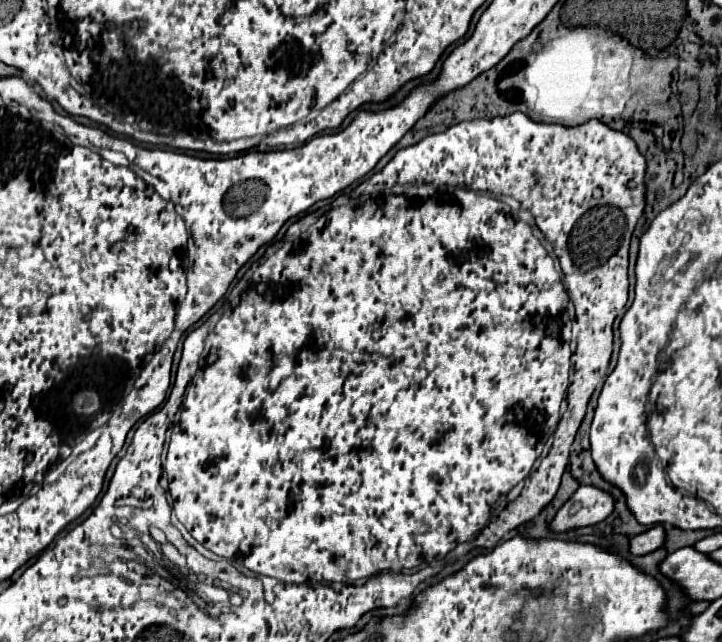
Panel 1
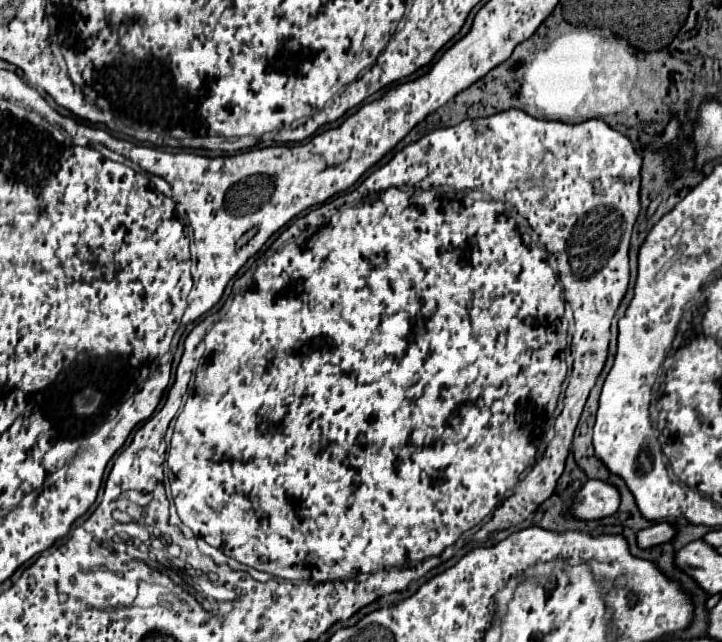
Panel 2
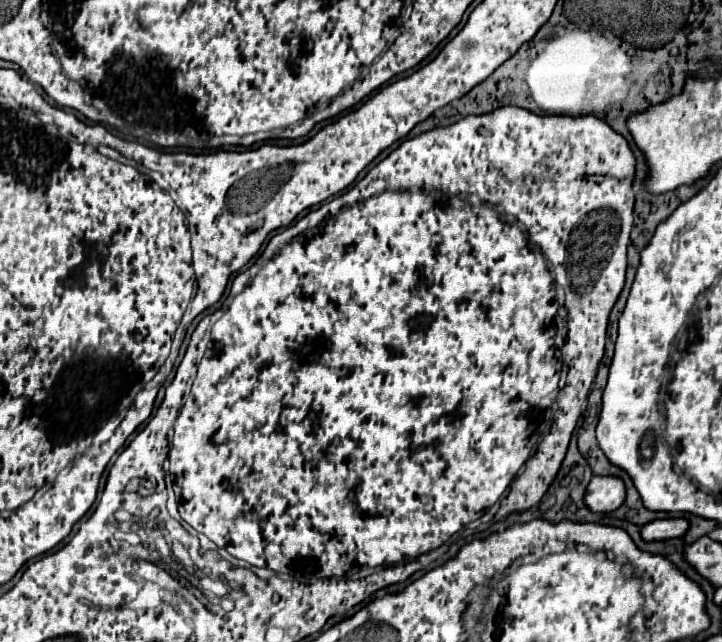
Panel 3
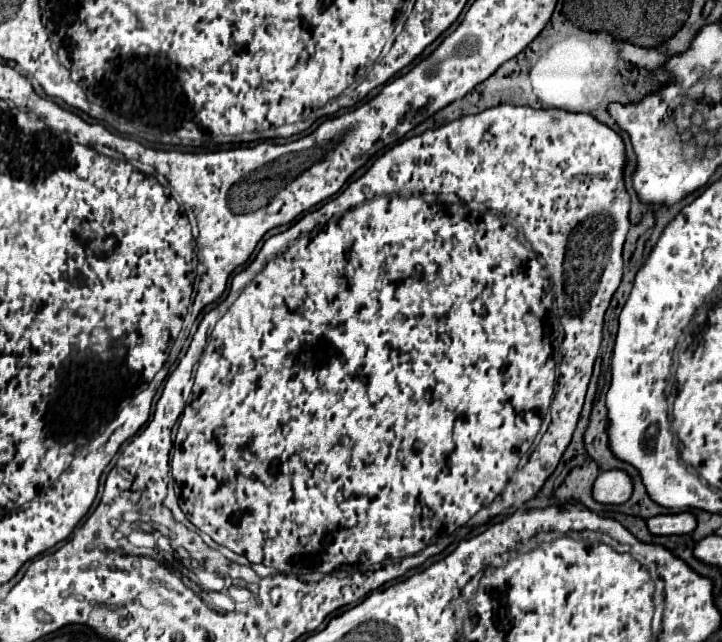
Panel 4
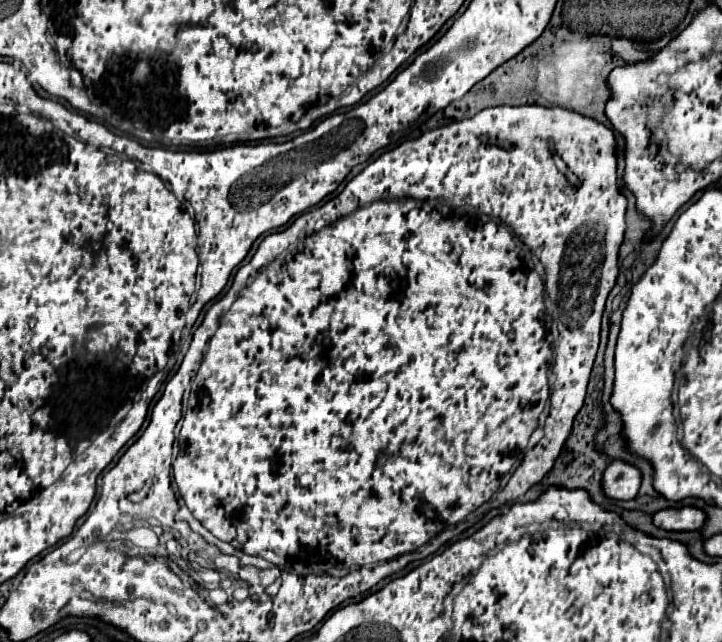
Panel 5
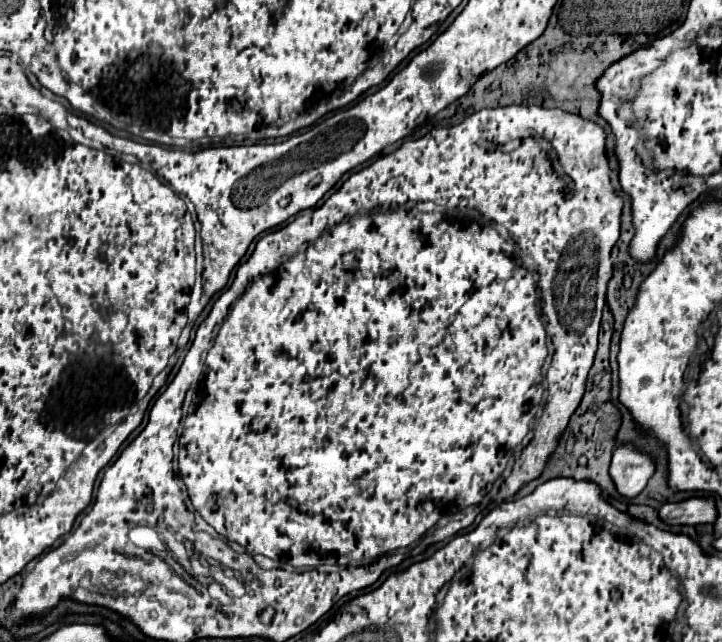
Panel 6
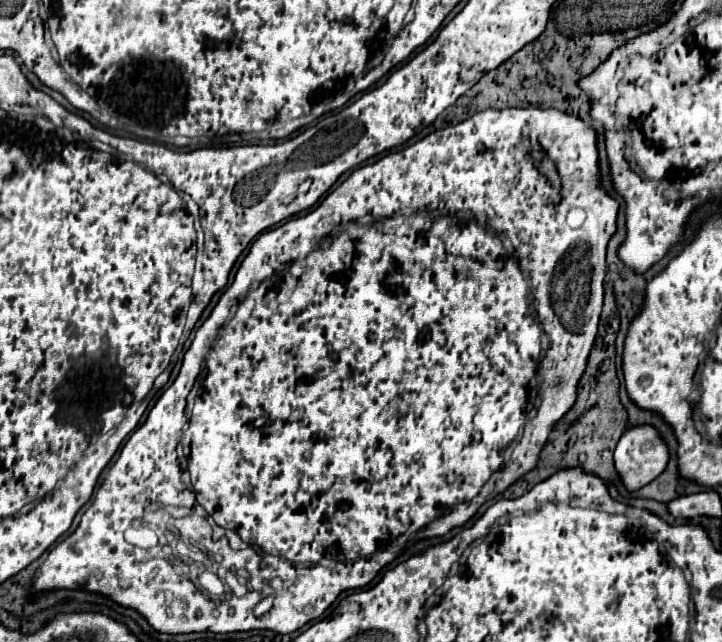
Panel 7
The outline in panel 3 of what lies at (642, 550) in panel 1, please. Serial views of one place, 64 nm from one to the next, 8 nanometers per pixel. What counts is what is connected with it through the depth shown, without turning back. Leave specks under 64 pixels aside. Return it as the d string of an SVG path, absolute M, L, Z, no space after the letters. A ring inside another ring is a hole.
M664 518L664 520L654 520L646 524L640 530L640 536L644 542L670 540L670 538L680 538L686 530L688 530L688 522L684 518Z

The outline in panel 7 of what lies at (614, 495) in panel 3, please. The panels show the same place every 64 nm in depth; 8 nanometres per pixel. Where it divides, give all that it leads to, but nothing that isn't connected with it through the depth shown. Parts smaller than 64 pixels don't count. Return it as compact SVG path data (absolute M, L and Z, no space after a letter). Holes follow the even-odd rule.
M636 426L624 432L614 450L614 468L628 492L652 482L668 462L668 448L652 426Z

